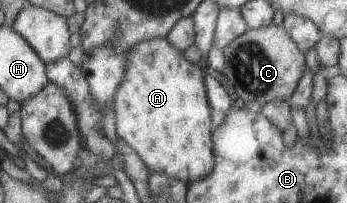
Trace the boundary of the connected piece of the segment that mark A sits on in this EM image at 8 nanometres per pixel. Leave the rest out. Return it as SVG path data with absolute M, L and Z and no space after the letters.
M157 37L140 42L131 50L126 64L126 77L115 95L117 136L124 138L155 172L184 180L187 184L209 177L216 163L214 131L211 114L213 107L208 97L205 68L193 63L169 37Z

